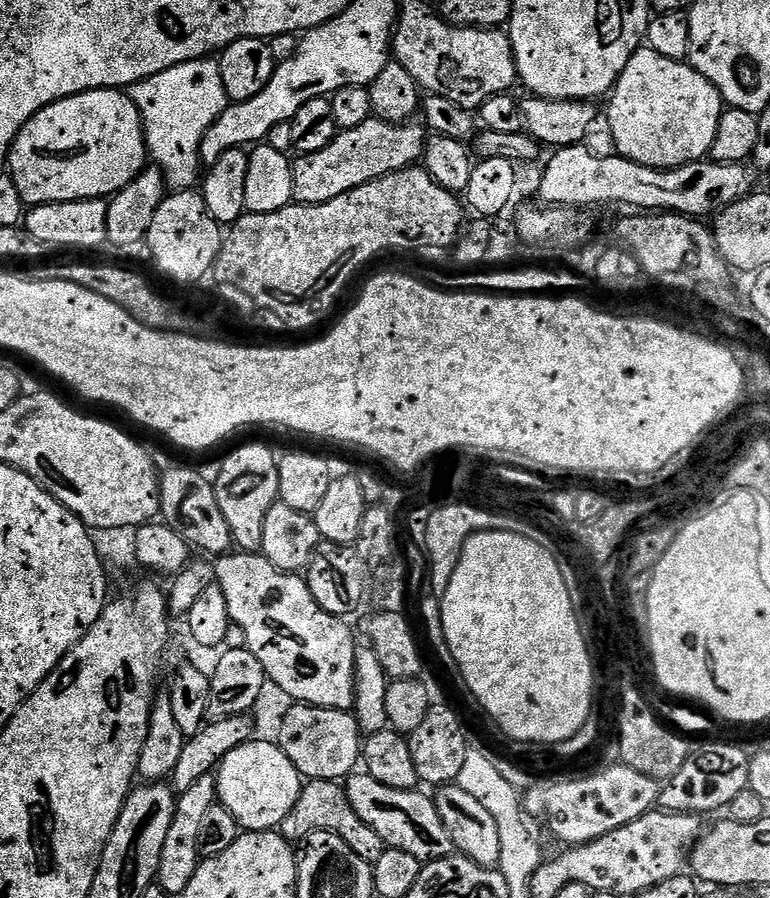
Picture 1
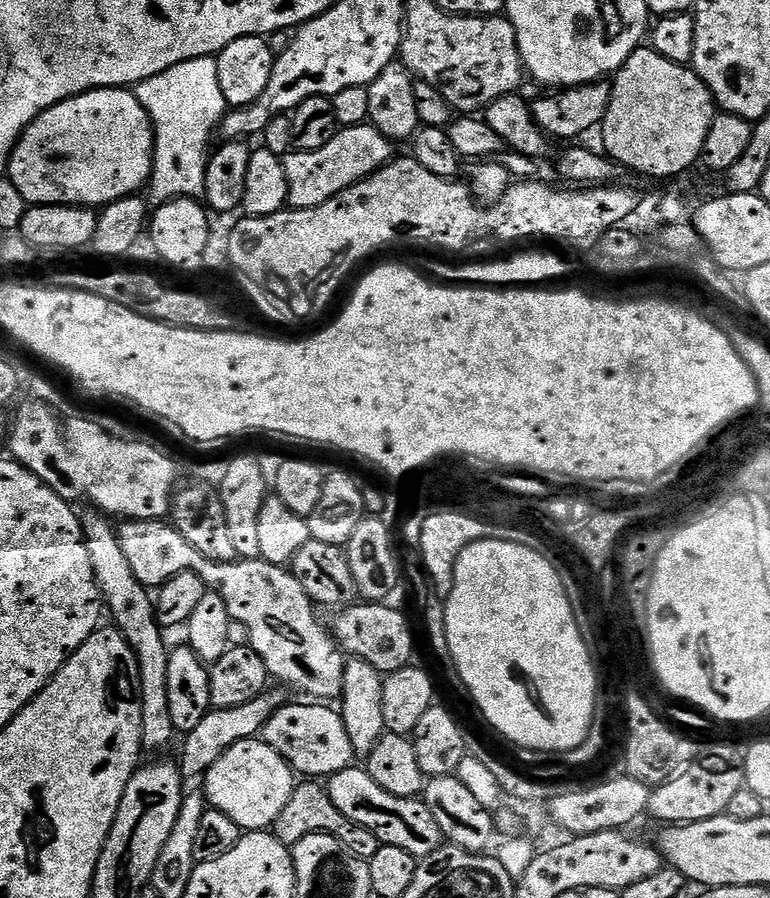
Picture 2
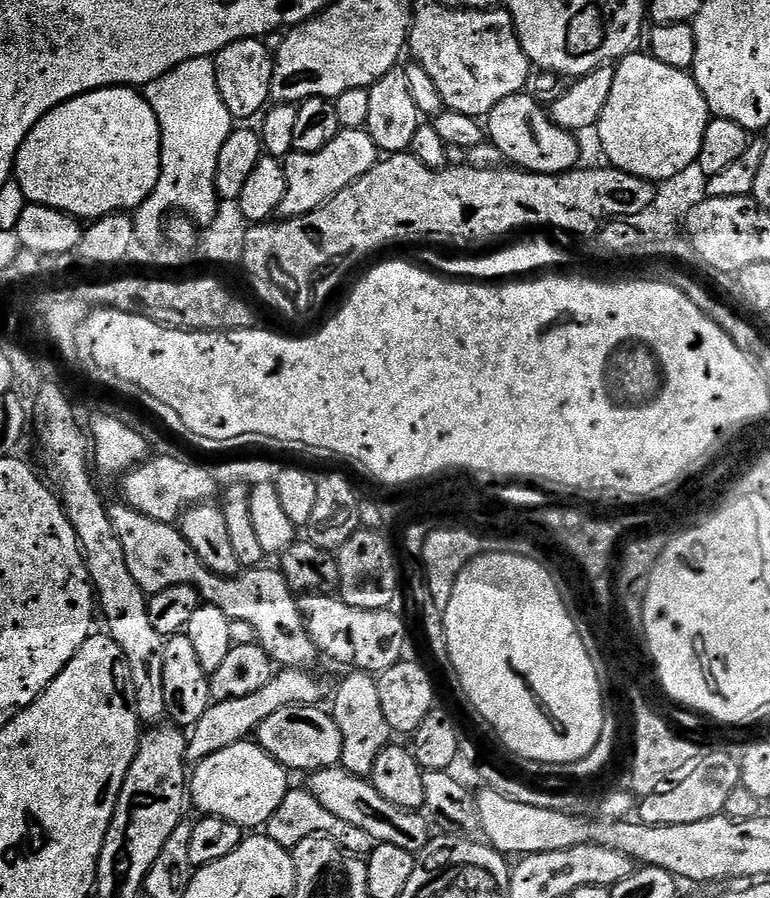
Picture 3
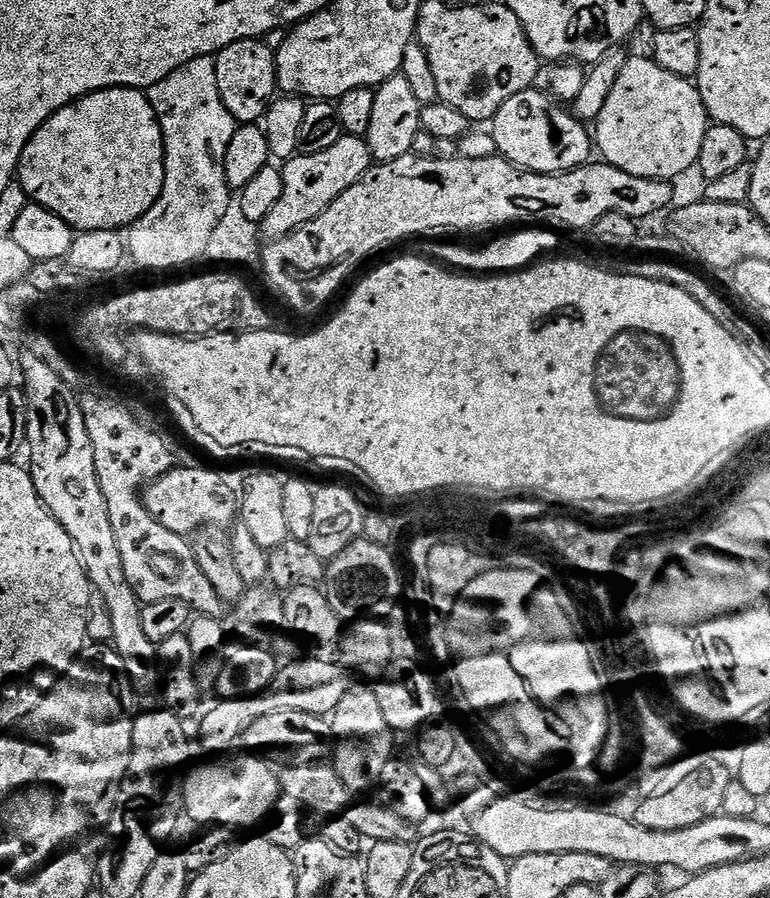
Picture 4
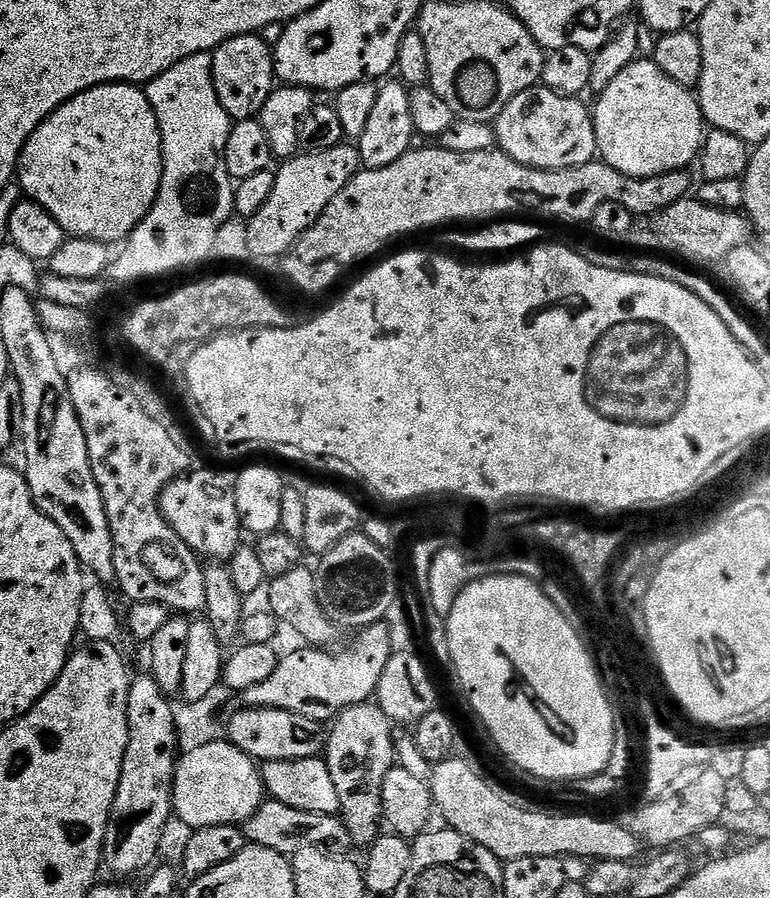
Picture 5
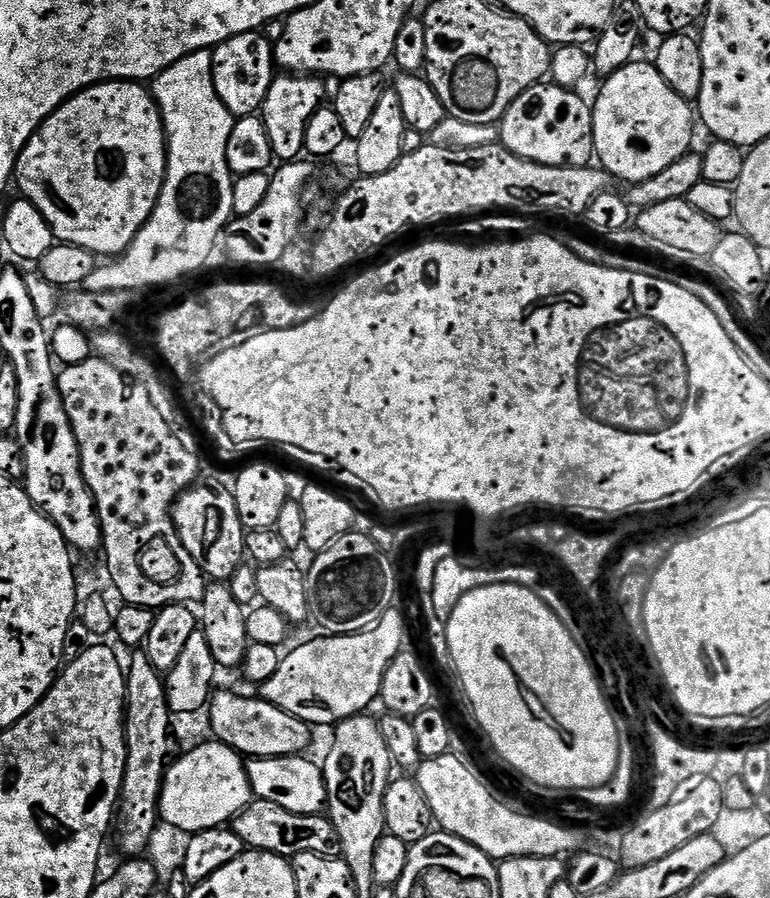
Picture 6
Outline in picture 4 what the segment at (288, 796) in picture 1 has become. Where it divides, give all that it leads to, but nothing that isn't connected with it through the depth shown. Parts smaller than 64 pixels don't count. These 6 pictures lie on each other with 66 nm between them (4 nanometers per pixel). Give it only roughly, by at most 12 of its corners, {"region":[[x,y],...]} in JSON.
{"region":[[256,754],[216,758],[183,777],[199,826],[267,821],[282,795]]}

